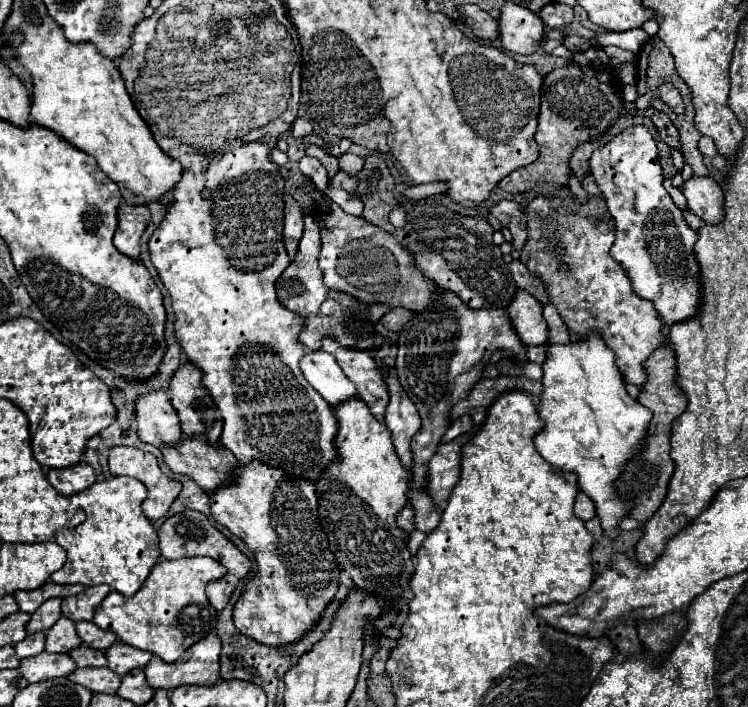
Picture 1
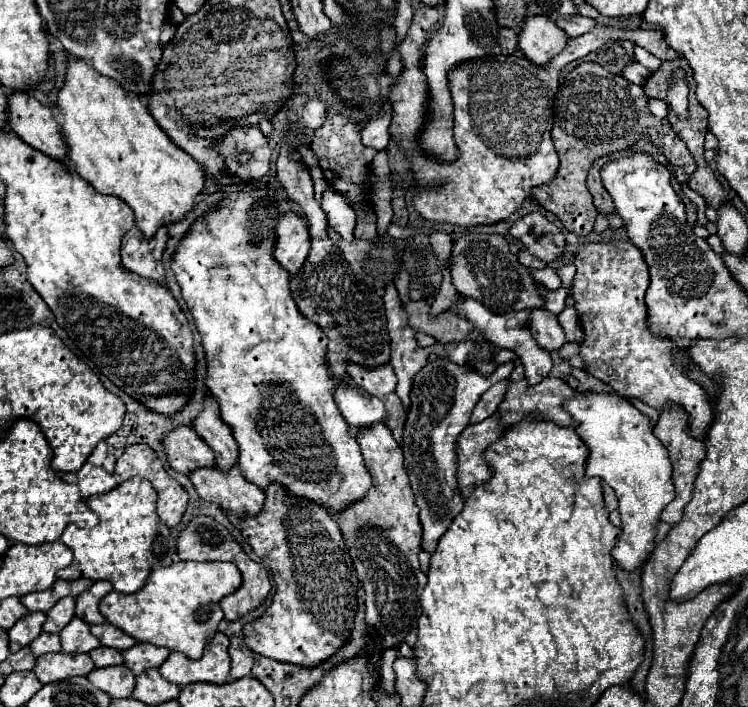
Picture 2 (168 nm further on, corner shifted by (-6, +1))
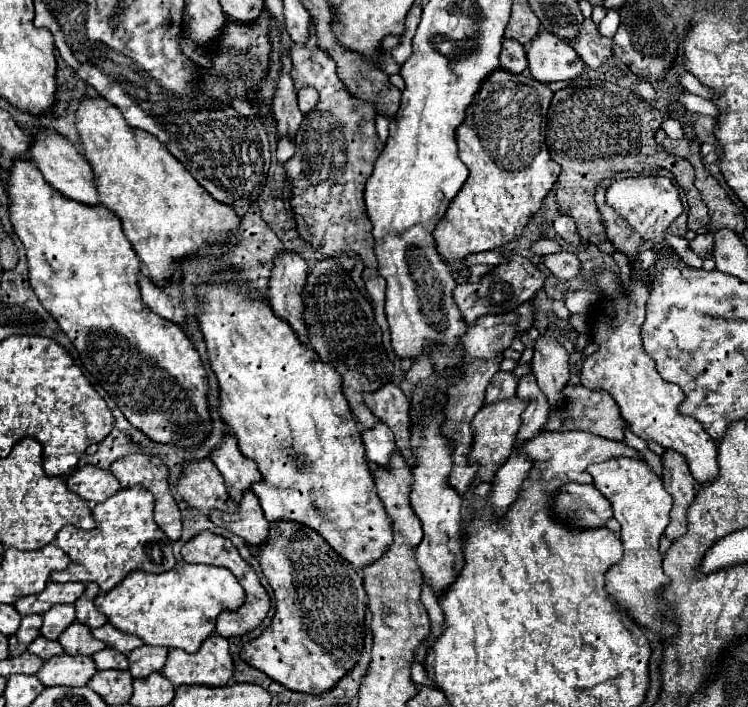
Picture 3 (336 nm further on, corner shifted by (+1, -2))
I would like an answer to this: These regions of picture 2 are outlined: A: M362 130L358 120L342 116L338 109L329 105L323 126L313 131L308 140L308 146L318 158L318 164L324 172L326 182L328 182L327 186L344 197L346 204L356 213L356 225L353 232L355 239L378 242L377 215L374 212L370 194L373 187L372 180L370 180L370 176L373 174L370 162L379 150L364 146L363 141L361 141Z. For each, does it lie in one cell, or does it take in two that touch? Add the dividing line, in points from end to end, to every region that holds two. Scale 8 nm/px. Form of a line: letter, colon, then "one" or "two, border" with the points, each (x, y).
A: one

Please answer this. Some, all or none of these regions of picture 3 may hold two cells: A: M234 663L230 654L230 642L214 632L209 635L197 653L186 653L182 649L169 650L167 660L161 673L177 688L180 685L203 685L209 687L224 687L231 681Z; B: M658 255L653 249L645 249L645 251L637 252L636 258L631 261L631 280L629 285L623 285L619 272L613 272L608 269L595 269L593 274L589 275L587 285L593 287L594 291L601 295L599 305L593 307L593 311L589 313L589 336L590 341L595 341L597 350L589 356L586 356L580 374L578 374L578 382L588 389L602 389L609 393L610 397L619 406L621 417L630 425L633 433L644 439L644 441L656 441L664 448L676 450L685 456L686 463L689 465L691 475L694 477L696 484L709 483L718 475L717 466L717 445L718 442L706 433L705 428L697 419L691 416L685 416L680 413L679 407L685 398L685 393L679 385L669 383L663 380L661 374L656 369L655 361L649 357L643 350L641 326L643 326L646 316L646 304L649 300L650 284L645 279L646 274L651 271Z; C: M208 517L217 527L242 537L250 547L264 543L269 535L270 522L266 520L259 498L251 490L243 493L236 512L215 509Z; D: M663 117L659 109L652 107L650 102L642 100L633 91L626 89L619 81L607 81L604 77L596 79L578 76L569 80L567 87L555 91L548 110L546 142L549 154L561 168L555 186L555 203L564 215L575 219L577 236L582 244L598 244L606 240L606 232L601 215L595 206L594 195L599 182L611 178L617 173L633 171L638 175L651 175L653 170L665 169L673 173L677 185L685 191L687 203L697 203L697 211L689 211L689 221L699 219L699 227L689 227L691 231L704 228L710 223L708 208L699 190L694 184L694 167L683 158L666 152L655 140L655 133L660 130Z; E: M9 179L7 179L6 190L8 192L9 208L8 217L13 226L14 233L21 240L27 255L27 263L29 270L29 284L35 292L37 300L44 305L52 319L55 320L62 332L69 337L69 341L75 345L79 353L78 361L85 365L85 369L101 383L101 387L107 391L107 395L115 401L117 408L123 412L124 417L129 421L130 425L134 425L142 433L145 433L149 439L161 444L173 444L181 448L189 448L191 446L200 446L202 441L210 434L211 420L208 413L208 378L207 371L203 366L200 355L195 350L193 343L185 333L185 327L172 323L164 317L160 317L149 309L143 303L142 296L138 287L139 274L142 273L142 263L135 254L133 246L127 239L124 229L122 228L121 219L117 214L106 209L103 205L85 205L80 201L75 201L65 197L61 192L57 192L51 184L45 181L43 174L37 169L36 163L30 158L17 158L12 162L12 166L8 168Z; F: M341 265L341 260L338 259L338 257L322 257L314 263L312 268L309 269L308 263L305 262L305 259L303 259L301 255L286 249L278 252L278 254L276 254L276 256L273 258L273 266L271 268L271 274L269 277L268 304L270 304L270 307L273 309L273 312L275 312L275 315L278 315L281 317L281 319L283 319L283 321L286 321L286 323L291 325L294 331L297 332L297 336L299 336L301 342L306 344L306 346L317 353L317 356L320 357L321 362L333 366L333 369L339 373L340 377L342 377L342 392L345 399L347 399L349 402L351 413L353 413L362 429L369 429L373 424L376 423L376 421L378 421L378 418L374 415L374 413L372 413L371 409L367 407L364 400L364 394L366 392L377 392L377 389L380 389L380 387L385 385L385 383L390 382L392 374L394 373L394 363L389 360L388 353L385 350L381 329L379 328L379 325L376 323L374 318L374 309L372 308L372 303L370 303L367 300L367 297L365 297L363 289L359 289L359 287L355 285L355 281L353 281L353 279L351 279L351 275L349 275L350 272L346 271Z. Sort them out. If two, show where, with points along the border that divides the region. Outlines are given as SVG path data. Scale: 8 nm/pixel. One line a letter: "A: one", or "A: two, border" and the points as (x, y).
A: one
B: one
C: one
D: one
E: one
F: two, border (309, 269), (301, 292), (301, 318), (307, 335), (306, 344)

